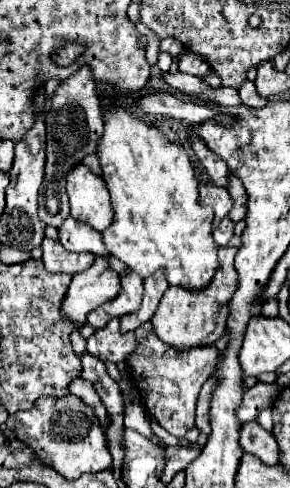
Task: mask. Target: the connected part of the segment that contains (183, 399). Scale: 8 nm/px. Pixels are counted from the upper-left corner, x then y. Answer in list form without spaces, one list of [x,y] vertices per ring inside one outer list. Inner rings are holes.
[[[151,321],[139,325],[135,329],[137,349],[129,355],[127,363],[133,369],[133,379],[139,389],[139,397],[145,409],[155,417],[155,421],[169,431],[171,435],[183,439],[187,429],[195,423],[195,403],[201,385],[211,377],[217,365],[219,353],[215,347],[191,347],[191,351],[175,351],[175,347],[167,347],[155,331],[151,331]]]

